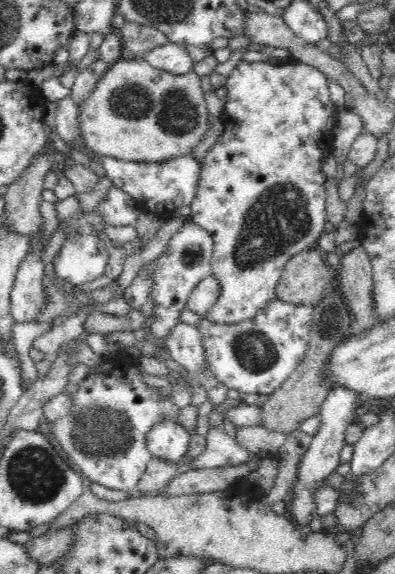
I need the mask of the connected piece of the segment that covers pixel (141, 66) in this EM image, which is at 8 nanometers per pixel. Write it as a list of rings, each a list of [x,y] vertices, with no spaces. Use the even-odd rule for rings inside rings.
[[[144,58],[115,62],[100,77],[97,87],[79,106],[80,145],[102,157],[133,162],[165,162],[177,156],[187,156],[195,150],[207,132],[208,111],[201,88],[201,76],[193,72],[177,75],[154,68]]]

